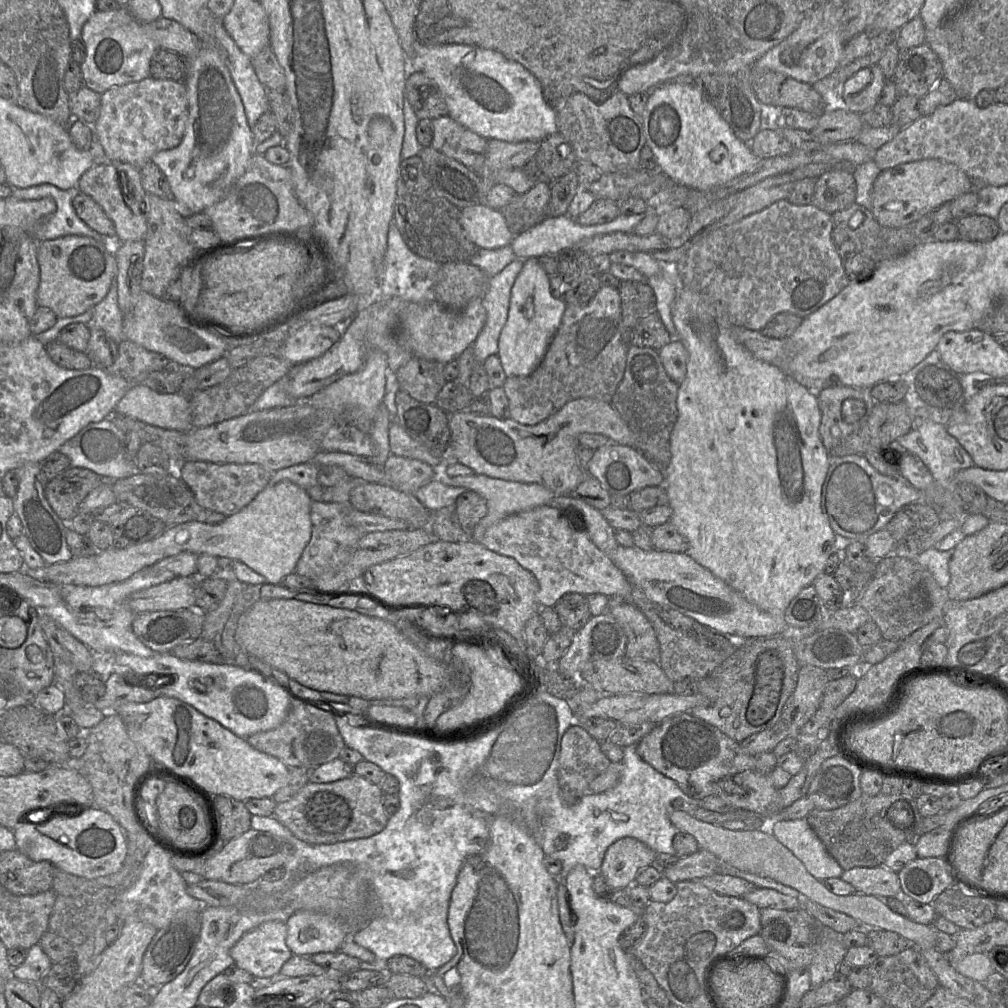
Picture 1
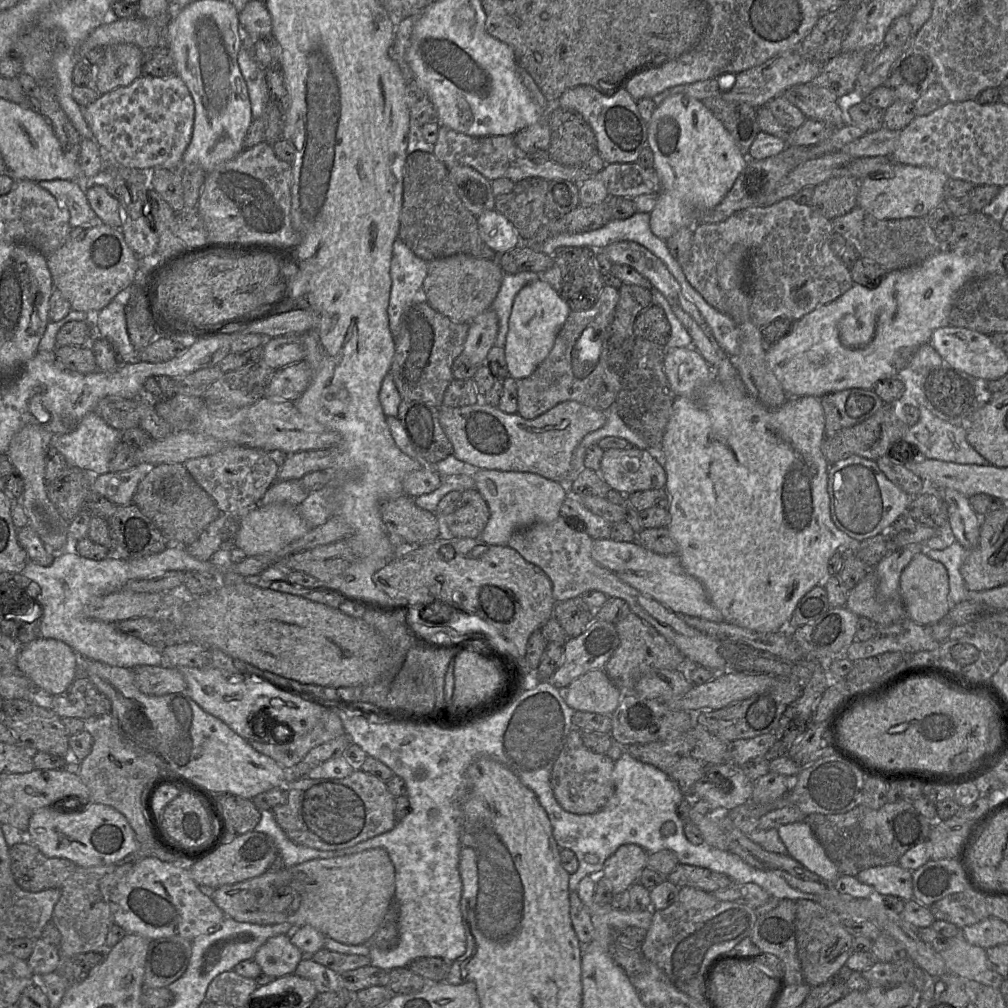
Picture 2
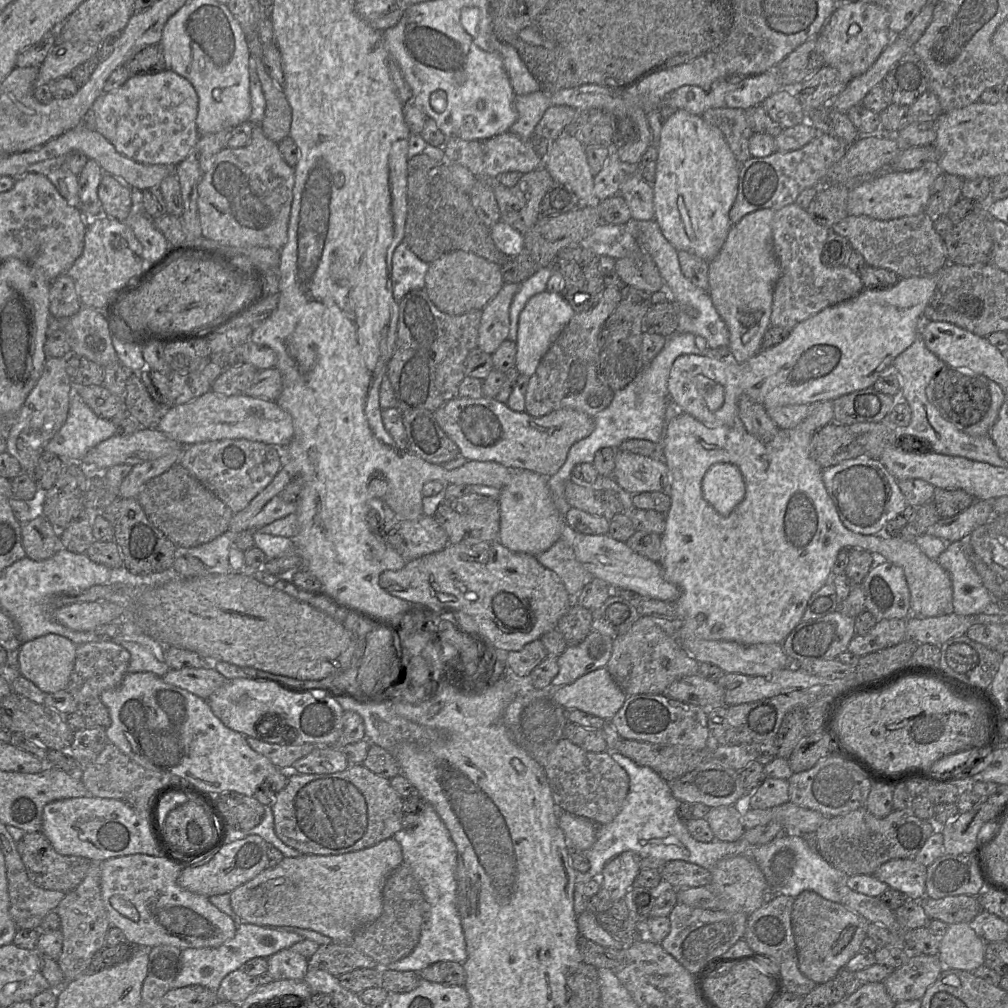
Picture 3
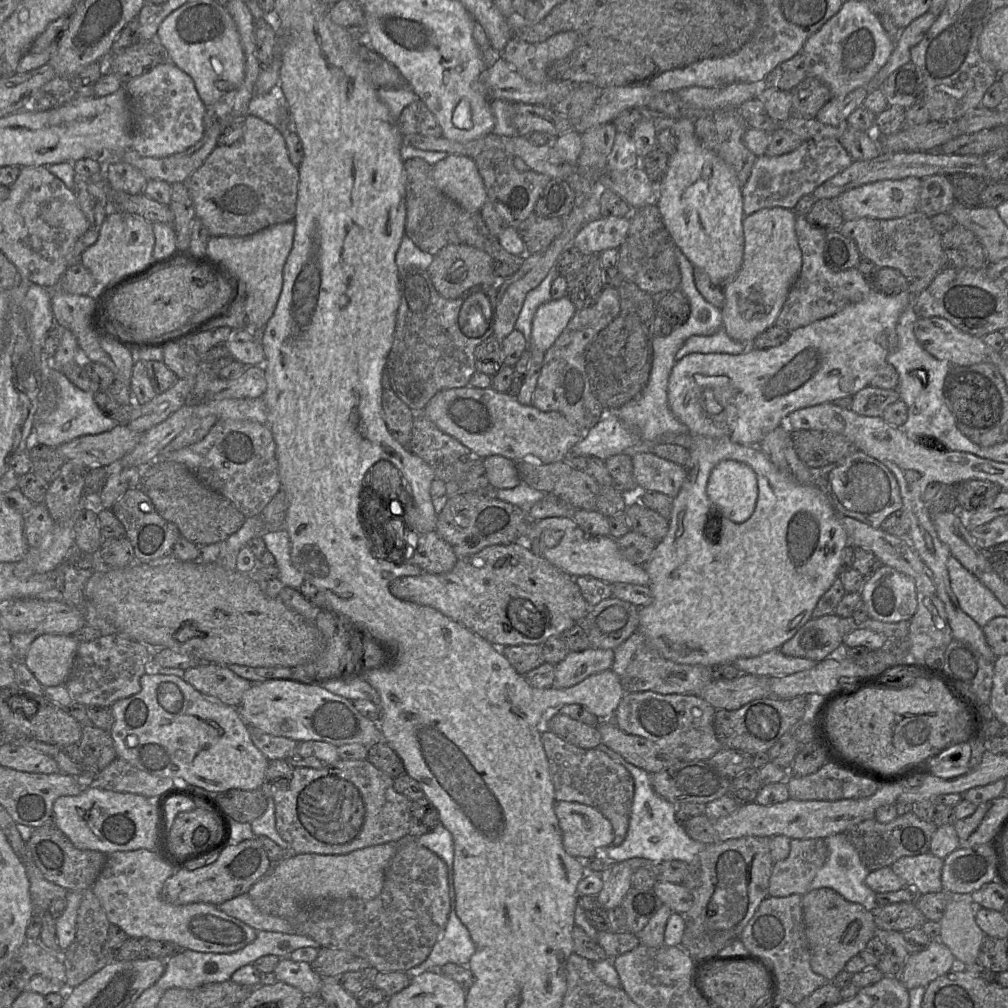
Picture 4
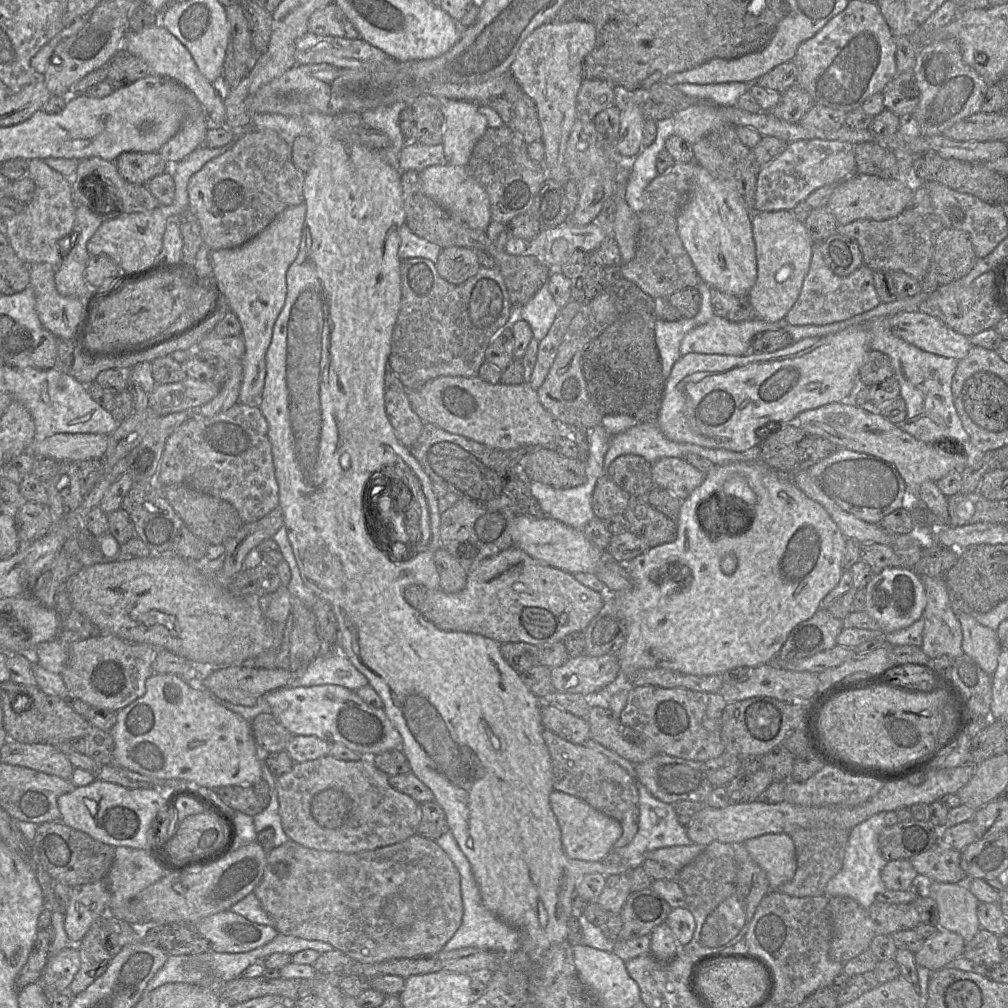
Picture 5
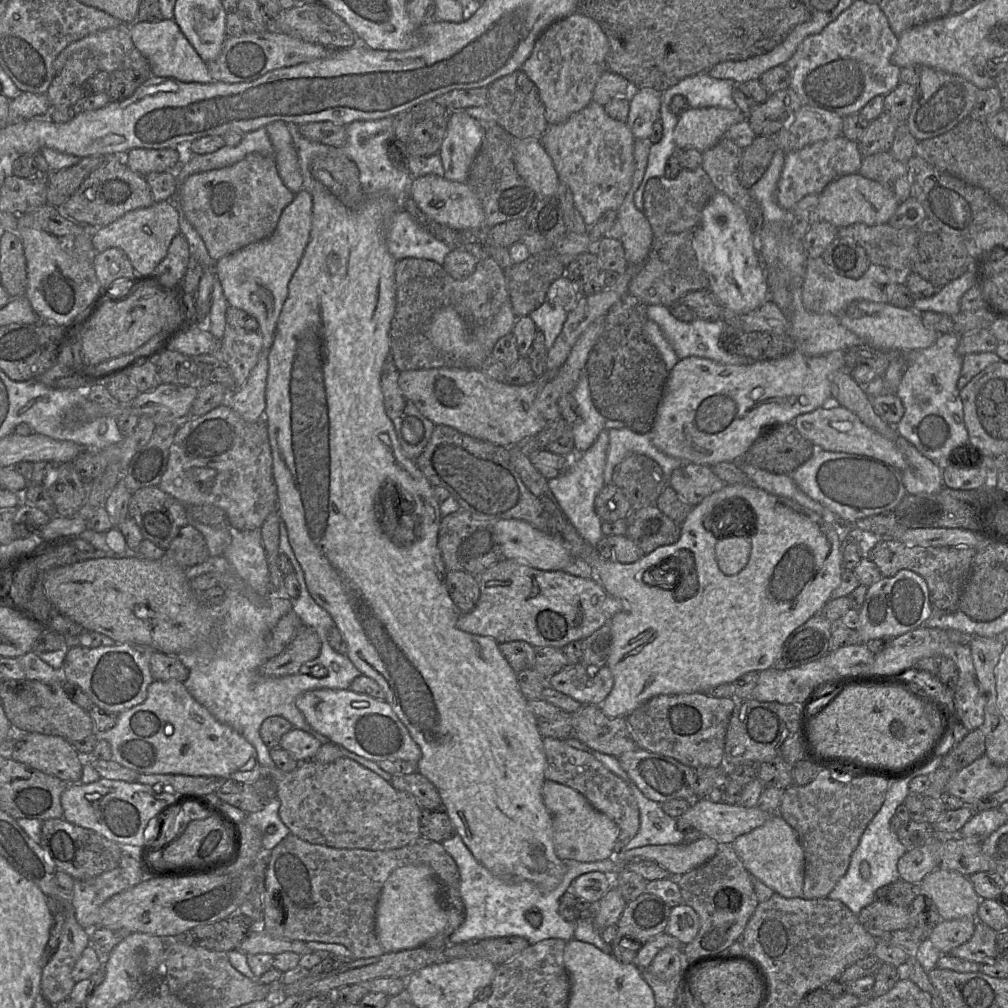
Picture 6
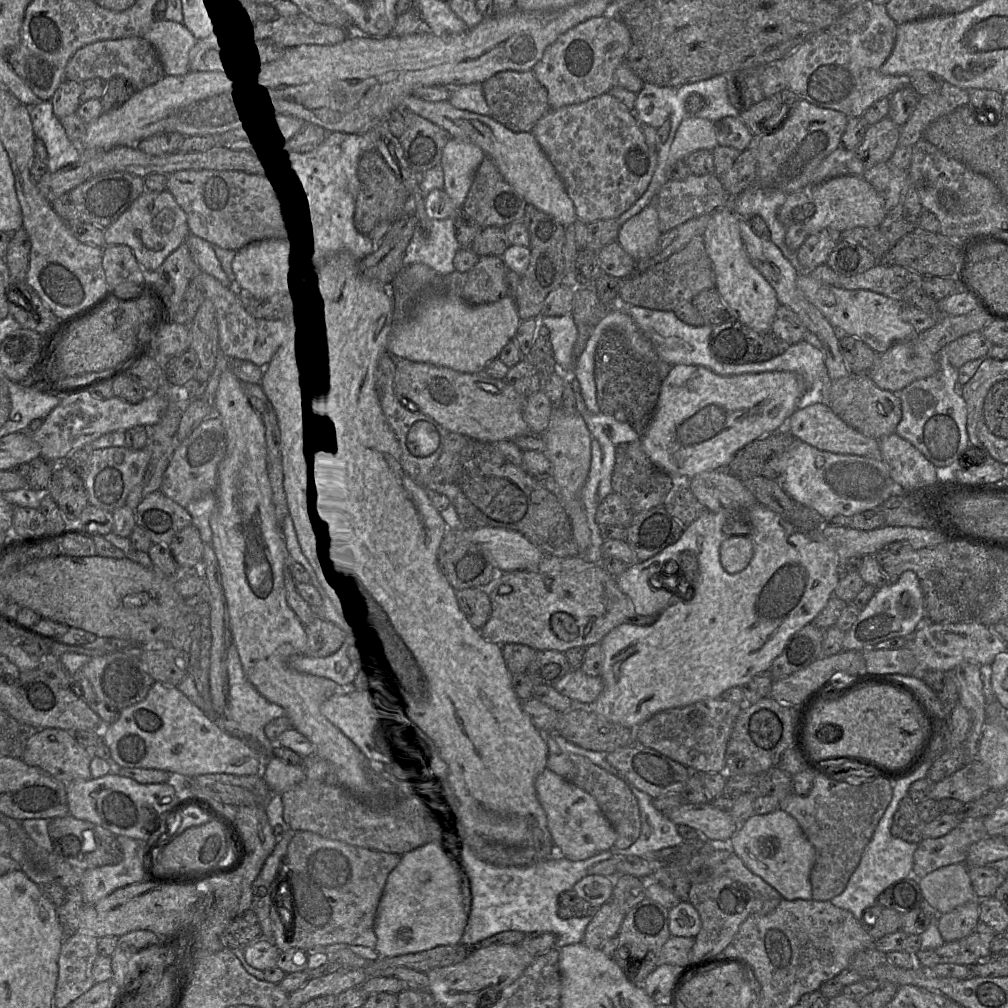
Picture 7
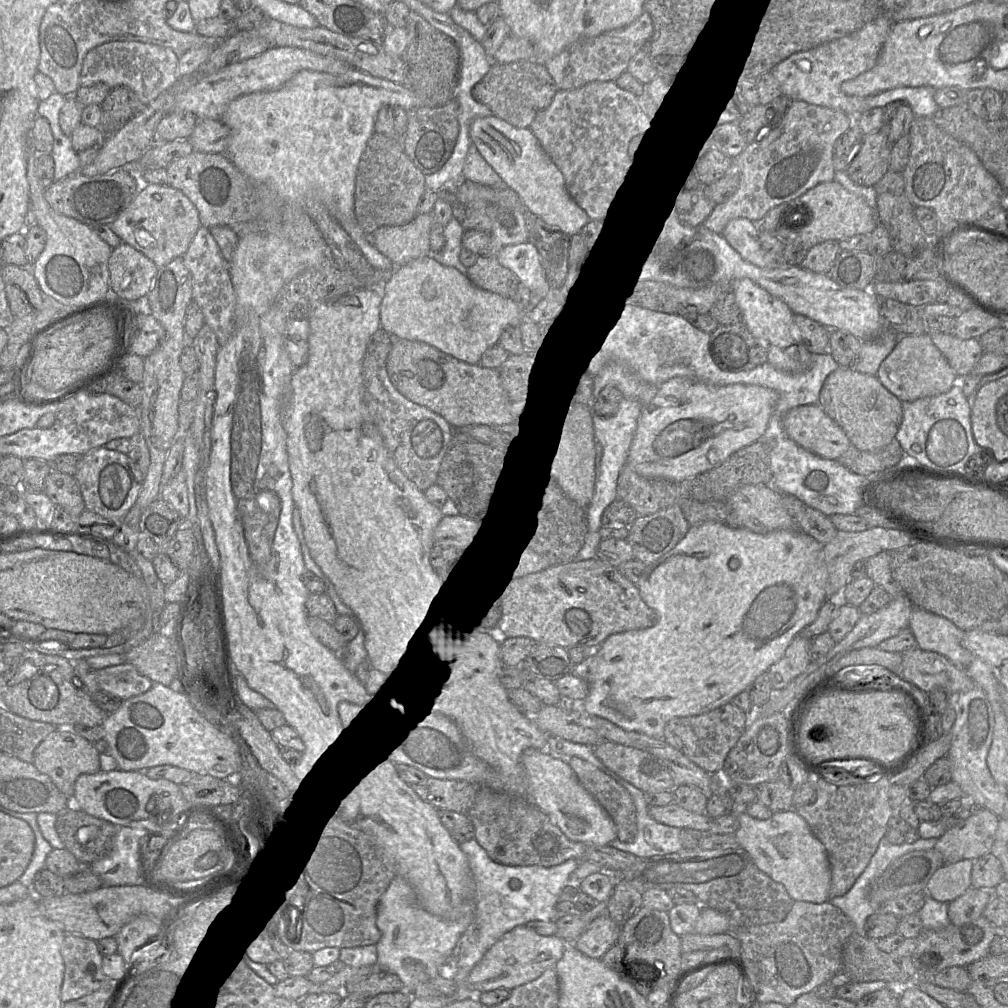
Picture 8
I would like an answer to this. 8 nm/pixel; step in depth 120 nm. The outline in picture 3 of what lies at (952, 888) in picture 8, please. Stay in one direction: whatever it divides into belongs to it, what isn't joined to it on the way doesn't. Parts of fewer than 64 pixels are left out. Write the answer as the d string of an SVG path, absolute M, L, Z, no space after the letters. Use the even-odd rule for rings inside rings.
M955 923L940 937L937 956L944 968L973 972L984 965L986 944L969 923Z

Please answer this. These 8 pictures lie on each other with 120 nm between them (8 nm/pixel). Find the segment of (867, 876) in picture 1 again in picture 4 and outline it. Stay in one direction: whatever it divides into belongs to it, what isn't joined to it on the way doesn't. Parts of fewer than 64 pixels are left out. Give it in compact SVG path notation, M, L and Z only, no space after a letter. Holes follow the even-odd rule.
M927 852L902 857L890 867L902 880L904 887L912 888L918 894L937 893L943 891L941 883L943 860Z

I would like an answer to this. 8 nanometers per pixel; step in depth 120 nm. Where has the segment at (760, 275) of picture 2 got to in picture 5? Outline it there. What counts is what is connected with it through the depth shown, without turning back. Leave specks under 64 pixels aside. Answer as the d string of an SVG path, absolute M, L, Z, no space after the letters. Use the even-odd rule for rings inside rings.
M813 242L809 271L799 297L786 314L784 322L792 325L827 325L868 312L880 303L871 268L863 264L851 274L839 276L826 265L821 252L821 243Z

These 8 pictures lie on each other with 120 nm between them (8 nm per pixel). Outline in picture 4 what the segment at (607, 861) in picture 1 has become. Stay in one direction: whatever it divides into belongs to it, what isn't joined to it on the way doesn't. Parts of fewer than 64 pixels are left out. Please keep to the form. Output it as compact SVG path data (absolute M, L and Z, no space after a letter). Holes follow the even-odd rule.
M627 862L611 864L602 872L603 887L597 895L599 907L611 910L622 904L622 900L632 887L634 871Z

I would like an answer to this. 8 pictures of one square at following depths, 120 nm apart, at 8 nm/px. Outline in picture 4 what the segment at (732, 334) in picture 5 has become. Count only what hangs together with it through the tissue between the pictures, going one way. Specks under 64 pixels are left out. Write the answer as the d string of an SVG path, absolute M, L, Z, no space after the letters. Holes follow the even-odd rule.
M721 327L712 335L690 336L675 355L676 361L690 353L729 353L741 354L752 343L743 343L732 339Z

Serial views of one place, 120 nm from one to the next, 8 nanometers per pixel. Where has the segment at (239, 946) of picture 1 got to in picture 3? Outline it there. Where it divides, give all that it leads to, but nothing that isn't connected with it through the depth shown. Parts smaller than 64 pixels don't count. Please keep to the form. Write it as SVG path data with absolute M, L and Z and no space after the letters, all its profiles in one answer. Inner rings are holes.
M289 948L269 956L267 964L267 972L274 980L304 980L309 968L308 959Z

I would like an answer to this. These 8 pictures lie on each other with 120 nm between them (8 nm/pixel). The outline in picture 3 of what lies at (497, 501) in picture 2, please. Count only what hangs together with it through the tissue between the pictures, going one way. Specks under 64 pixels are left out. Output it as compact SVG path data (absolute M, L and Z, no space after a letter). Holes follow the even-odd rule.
M509 469L509 482L500 489L497 497L500 510L497 540L512 551L537 555L560 538L564 516L552 500L547 477L527 469Z

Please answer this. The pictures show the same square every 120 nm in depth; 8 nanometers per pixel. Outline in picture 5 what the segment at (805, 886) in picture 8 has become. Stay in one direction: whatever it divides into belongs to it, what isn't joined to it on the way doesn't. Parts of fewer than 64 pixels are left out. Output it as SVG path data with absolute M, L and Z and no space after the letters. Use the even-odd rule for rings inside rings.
M765 834L743 844L753 861L765 871L771 890L778 890L792 880L797 861L795 845L788 834Z

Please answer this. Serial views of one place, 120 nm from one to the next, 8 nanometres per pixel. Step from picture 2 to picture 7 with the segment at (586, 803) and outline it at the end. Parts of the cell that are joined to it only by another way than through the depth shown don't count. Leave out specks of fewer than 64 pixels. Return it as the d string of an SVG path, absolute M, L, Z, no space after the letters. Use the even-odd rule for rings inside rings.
M572 753L549 754L546 768L586 791L597 801L603 814L617 832L615 848L626 849L639 838L641 818L638 801L621 779L597 766L588 758Z

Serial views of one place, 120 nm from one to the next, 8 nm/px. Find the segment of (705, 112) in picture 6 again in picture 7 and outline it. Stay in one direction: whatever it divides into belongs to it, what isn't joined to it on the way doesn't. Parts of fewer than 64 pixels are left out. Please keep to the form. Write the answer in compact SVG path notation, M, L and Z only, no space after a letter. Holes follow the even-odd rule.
M688 117L679 125L671 146L667 168L698 150L713 151L718 146L715 123L700 117Z

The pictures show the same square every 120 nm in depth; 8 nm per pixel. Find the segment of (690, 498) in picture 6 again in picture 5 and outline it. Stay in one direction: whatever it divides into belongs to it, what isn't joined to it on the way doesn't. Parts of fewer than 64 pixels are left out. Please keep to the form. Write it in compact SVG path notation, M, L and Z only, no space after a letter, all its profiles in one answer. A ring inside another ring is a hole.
M663 457L651 463L651 469L655 487L667 490L682 501L702 484L706 475L676 457Z

